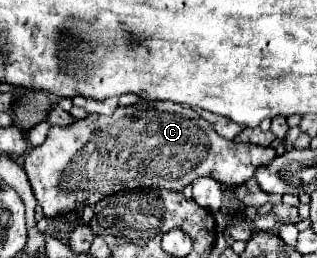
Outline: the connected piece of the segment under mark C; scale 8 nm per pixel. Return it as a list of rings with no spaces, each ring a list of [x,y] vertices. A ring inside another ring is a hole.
[[[140,101],[130,107],[118,107],[114,115],[88,115],[74,121],[68,127],[50,127],[46,141],[34,147],[24,159],[24,171],[28,173],[32,191],[44,209],[46,217],[72,213],[84,205],[96,205],[106,195],[136,189],[136,187],[160,187],[182,191],[198,177],[212,177],[222,185],[234,187],[254,177],[254,171],[266,167],[274,157],[272,147],[236,145],[220,137],[214,127],[204,121],[192,107],[172,101]]]

